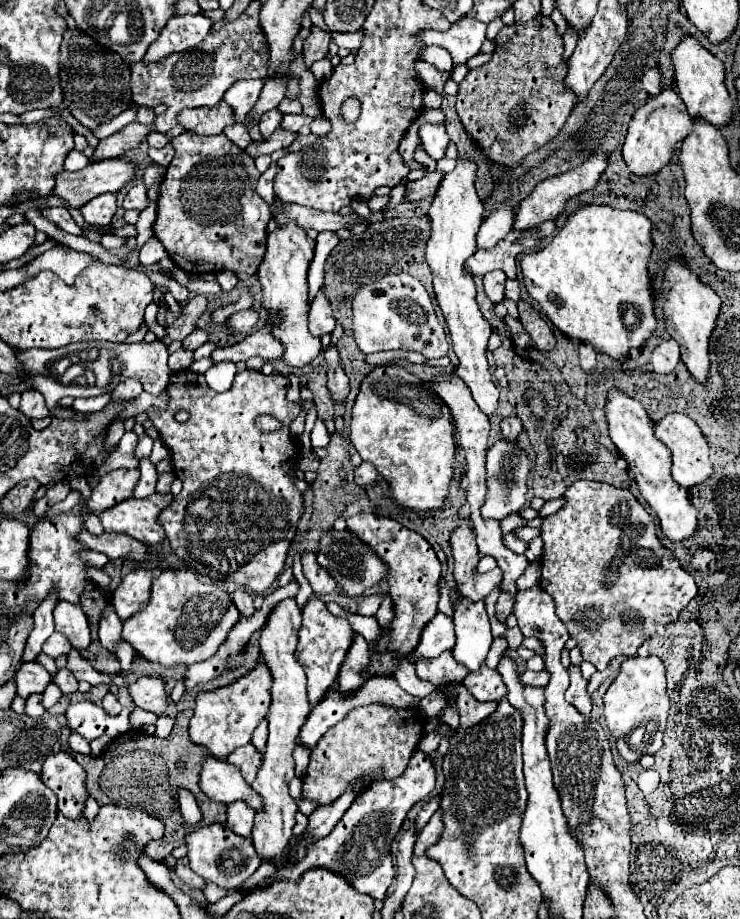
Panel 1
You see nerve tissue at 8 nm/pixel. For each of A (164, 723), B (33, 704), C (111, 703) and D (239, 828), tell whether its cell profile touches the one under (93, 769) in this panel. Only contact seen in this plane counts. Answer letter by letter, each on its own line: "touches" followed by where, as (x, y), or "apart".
A: touches (170, 732)
B: apart
C: apart
D: touches (226, 813)

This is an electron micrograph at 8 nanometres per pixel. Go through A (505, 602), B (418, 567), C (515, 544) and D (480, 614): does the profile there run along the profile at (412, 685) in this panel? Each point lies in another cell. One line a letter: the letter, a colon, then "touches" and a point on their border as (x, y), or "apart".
A: apart
B: touches (398, 666)
C: apart
D: apart

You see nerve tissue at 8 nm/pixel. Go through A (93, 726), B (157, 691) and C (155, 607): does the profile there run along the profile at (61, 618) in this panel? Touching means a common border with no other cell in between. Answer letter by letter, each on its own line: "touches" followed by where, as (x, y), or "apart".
A: apart
B: apart
C: apart

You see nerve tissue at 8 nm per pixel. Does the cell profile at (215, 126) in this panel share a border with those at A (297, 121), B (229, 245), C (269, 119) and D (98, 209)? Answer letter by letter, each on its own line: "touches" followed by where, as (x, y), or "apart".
A: apart
B: touches (203, 134)
C: apart
D: apart

